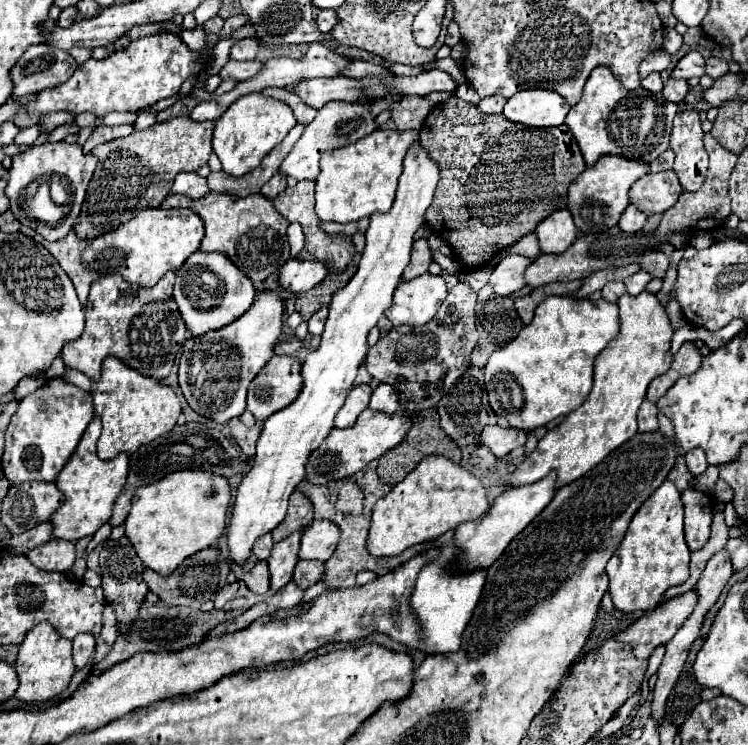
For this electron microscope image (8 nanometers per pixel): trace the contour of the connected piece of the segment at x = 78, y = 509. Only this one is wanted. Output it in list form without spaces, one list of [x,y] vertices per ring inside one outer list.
[[[93,417],[87,431],[83,433],[75,453],[61,469],[59,477],[55,479],[57,489],[65,495],[65,503],[49,517],[53,525],[53,537],[65,541],[79,541],[83,537],[95,535],[95,531],[109,521],[109,513],[113,511],[115,497],[121,493],[129,469],[129,459],[125,453],[119,453],[113,461],[101,461],[95,453],[95,443],[101,435],[101,419]]]

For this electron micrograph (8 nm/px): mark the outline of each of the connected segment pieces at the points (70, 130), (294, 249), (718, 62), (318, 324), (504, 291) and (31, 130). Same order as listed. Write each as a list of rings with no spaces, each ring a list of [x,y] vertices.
[[[73,122],[72,124],[63,124],[57,127],[48,135],[48,142],[54,143],[64,139],[64,137],[68,134],[78,134],[80,128]]]
[[[291,223],[287,237],[289,237],[289,245],[291,245],[291,257],[297,257],[297,253],[301,253],[301,249],[303,249],[303,229],[301,229],[301,225]]]
[[[711,57],[707,59],[707,65],[705,65],[705,73],[713,79],[719,79],[723,77],[725,73],[729,73],[729,65],[725,59],[717,59],[717,57]]]
[[[321,307],[321,309],[307,321],[307,325],[309,325],[309,333],[311,333],[311,335],[321,335],[321,333],[323,333],[327,315],[329,315],[329,307]]]
[[[509,255],[505,257],[497,269],[493,271],[489,283],[495,289],[495,295],[511,295],[521,291],[527,281],[525,281],[525,269],[533,263],[531,257],[523,257],[523,255]]]
[[[39,124],[21,129],[16,136],[14,143],[18,145],[33,145],[39,134]]]

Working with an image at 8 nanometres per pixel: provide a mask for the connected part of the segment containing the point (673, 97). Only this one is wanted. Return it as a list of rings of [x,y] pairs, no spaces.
[[[669,77],[661,93],[665,95],[667,101],[681,103],[685,99],[685,95],[687,95],[687,89],[689,89],[689,85],[687,85],[685,79],[673,79],[673,77]]]

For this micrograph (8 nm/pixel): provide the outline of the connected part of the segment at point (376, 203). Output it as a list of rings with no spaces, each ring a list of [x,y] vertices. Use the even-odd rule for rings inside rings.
[[[377,129],[371,135],[333,149],[321,157],[321,173],[315,185],[317,215],[321,221],[349,223],[359,221],[375,211],[389,211],[393,205],[399,175],[403,173],[403,157],[419,139],[419,131]]]

